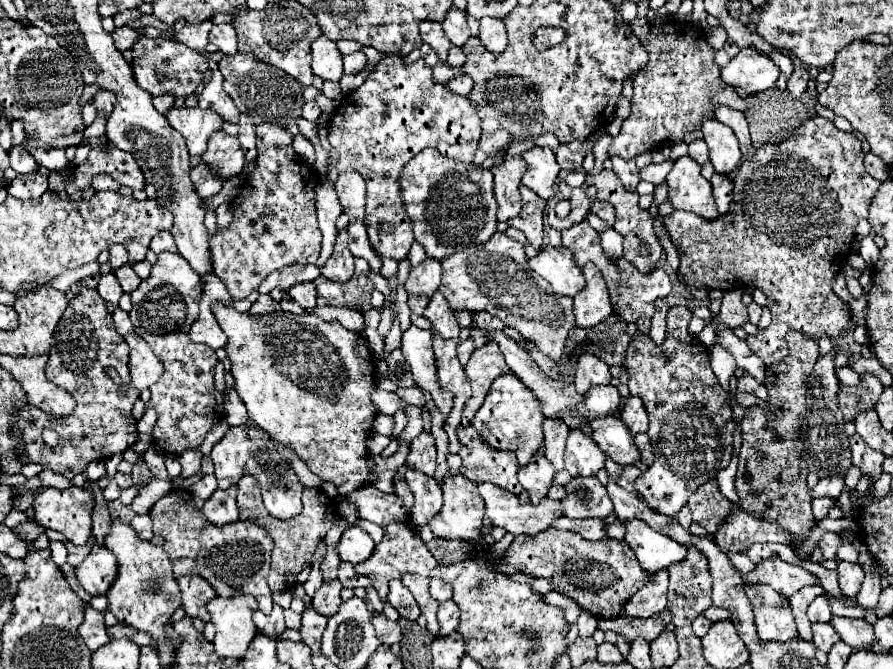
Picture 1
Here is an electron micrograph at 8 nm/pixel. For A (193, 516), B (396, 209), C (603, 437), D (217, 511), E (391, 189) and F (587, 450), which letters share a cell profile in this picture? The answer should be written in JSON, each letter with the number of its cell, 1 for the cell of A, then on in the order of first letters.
{"A":1,"B":2,"C":3,"D":4,"E":2,"F":5}

